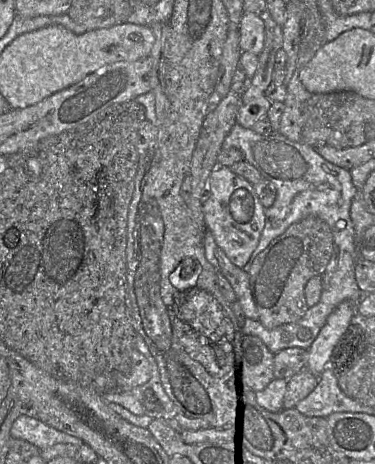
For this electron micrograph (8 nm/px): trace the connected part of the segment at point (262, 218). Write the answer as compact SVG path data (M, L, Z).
M218 166L211 172L206 182L206 191L203 190L201 202L206 227L217 245L232 263L244 268L259 243L266 223L265 208L254 186L231 171L229 167Z

